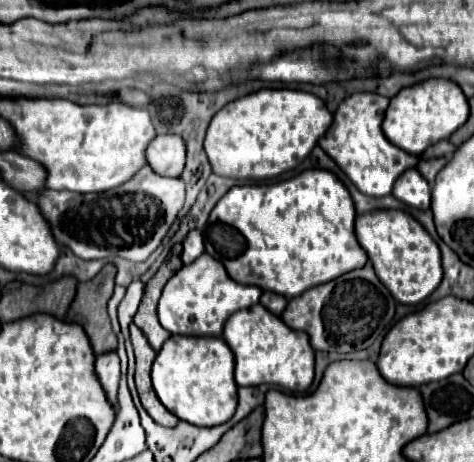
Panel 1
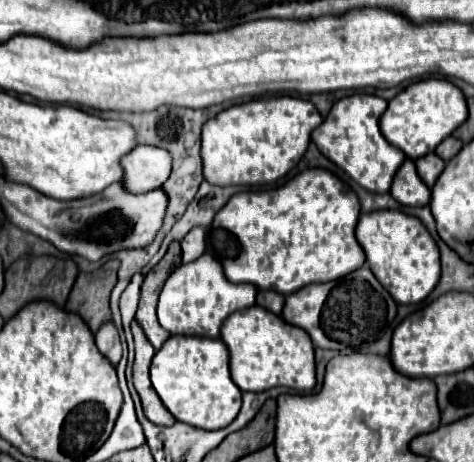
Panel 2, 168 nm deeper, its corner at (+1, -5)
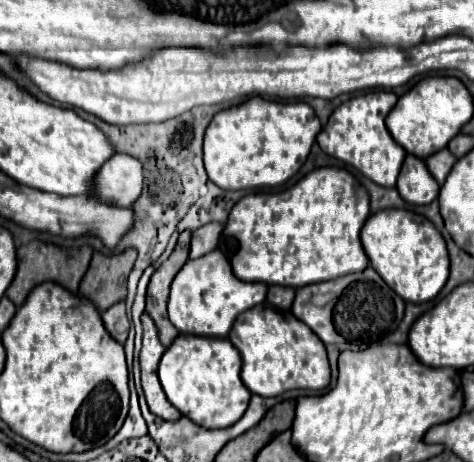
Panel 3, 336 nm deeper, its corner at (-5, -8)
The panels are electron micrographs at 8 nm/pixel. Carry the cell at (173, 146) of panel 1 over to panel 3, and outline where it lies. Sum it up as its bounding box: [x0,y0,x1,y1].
[92,154,142,208]

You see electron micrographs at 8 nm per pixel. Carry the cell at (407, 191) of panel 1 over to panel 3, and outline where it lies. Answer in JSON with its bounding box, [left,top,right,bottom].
[396,154,440,204]

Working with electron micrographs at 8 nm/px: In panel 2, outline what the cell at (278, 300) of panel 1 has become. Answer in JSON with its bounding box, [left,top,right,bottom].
[256,291,284,315]

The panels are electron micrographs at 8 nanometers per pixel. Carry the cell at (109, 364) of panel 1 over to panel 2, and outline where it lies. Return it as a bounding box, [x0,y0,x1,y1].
[96,323,122,365]

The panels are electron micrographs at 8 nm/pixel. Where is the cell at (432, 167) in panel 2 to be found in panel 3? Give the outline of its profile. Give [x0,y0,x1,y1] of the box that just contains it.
[426,148,456,184]

